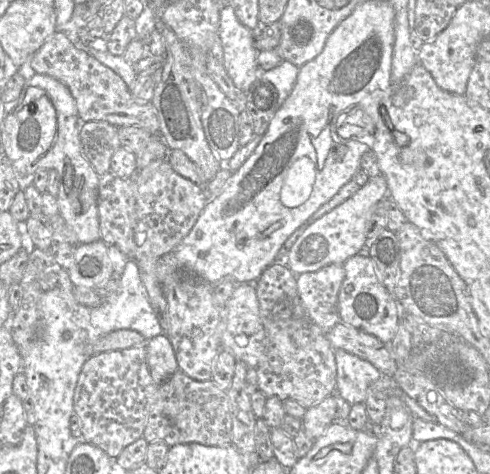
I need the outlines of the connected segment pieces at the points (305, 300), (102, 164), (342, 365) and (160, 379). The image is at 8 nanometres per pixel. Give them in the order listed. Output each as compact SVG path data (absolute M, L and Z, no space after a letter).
M329 264L317 271L297 275L299 302L306 316L325 333L341 321L338 312L338 294L344 278L343 264Z
M107 121L83 122L80 126L80 142L84 157L99 176L110 172L110 161L121 147L119 127Z
M336 349L336 392L348 404L364 403L369 386L383 373L370 362L342 349Z
M165 334L146 342L147 363L157 386L161 386L179 369L172 344Z

